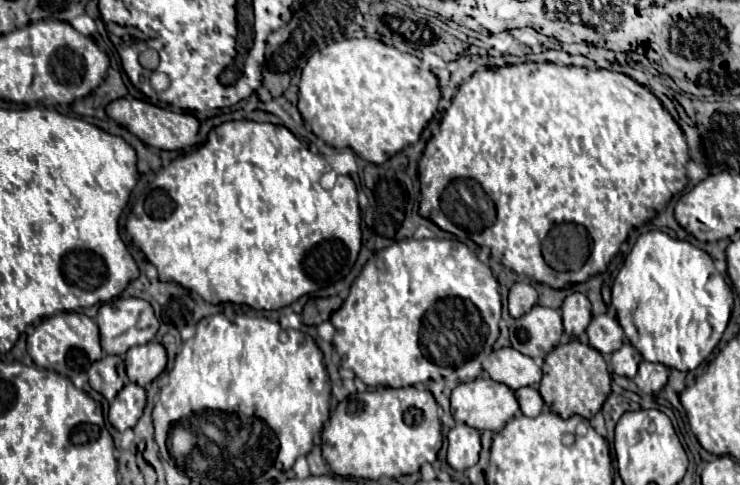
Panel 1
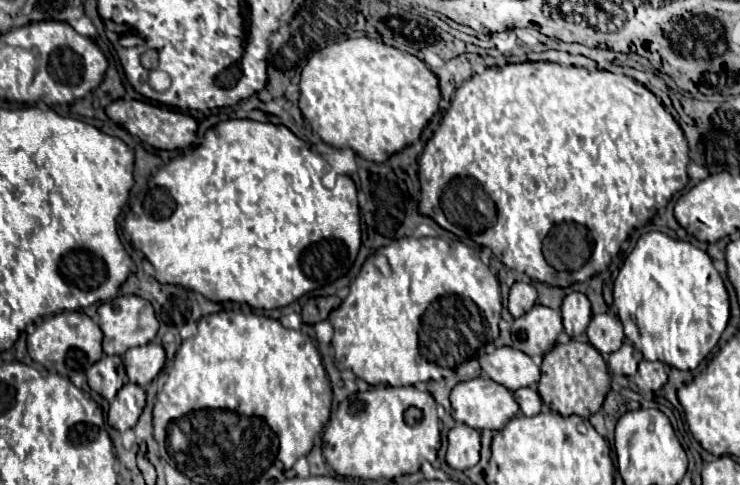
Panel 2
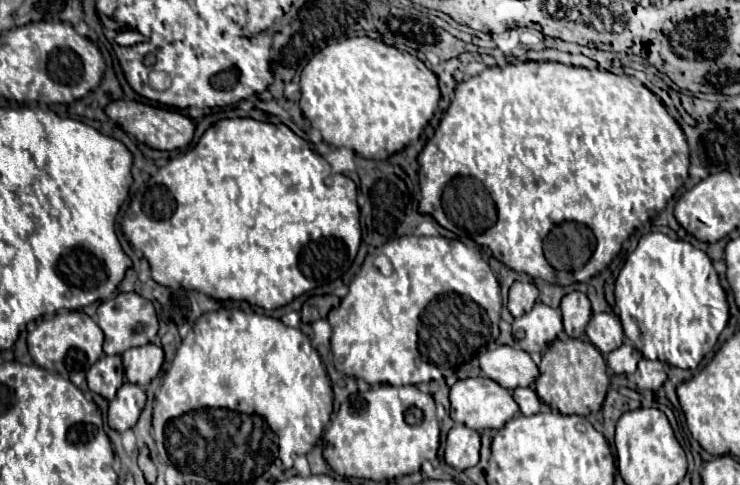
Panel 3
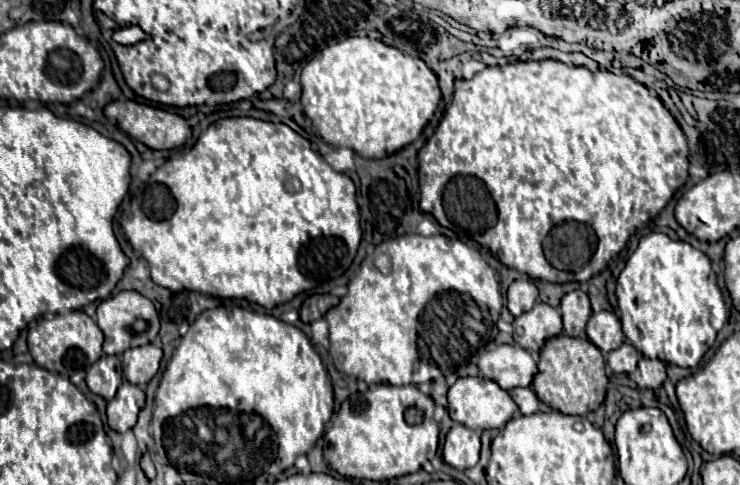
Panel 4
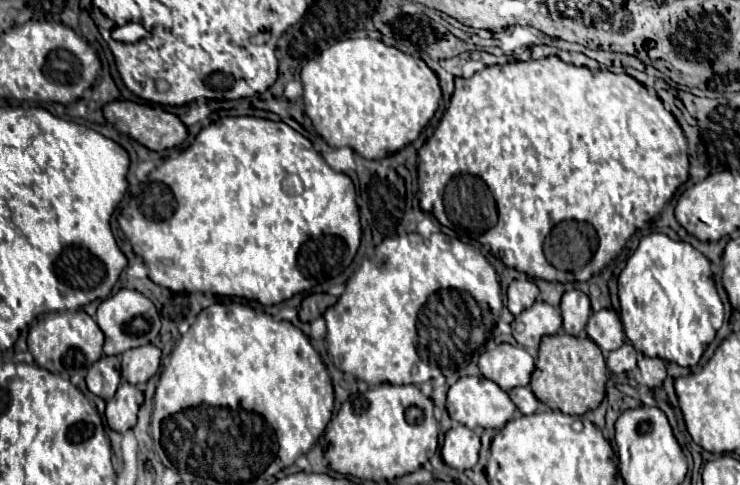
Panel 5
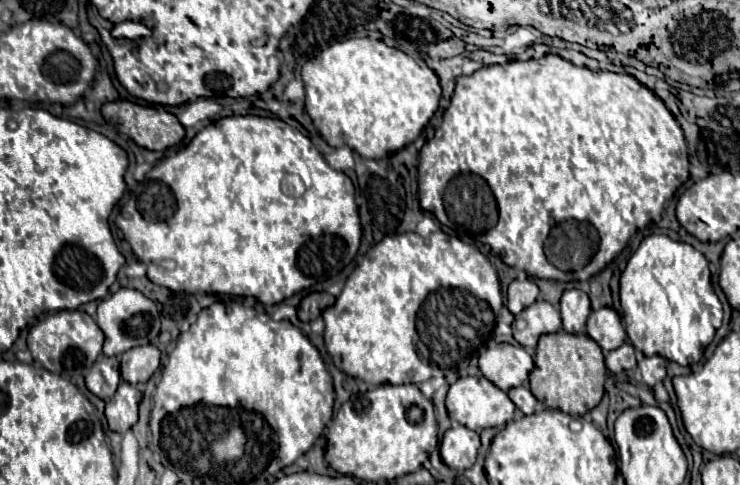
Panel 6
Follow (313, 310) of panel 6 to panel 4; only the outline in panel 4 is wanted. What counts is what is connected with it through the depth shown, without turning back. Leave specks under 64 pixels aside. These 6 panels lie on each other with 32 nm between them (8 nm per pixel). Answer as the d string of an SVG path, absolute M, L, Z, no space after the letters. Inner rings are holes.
M314 294L308 296L300 308L300 320L302 322L314 322L322 318L332 306L338 304L338 298L332 294Z

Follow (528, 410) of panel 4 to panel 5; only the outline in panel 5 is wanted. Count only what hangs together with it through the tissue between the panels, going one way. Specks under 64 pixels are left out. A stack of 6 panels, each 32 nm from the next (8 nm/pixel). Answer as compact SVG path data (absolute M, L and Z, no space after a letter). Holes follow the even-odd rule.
M530 386L512 388L512 390L508 392L508 396L512 398L512 402L518 406L518 410L520 410L522 414L534 414L534 412L536 412L538 400L536 400L534 392L530 390Z

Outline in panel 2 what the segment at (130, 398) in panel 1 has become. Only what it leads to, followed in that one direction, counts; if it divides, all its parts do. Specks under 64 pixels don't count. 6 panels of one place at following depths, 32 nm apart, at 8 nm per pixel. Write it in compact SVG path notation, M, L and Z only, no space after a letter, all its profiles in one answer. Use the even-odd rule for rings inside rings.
M124 384L124 388L118 390L116 398L110 402L108 412L108 424L116 428L118 432L124 432L132 428L146 404L146 392L138 384Z

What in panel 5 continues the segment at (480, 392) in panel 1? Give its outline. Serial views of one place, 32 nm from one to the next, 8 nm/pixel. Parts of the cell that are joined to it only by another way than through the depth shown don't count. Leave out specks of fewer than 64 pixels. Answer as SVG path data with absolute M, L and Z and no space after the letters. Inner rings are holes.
M464 376L458 378L456 384L448 390L446 408L452 420L468 426L470 430L482 430L482 428L504 428L508 420L512 420L516 412L516 404L510 400L510 396L492 380L484 376Z

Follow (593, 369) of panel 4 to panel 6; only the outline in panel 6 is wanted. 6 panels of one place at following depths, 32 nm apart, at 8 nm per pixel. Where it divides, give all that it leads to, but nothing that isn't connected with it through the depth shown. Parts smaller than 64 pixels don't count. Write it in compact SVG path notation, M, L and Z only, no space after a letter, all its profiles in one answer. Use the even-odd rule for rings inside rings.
M554 332L544 334L538 340L534 354L534 368L528 374L532 394L544 402L548 408L562 410L572 416L582 416L590 412L604 396L606 364L600 346L586 334Z

